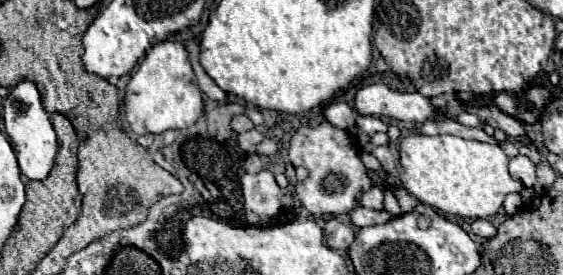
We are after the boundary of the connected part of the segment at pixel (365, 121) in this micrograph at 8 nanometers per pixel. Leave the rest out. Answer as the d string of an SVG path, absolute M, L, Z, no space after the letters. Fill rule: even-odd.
M358 114L358 116L356 116L356 126L358 126L360 130L368 132L370 136L376 134L376 132L386 132L386 130L388 130L386 122L382 122L378 116L362 116L362 114Z

